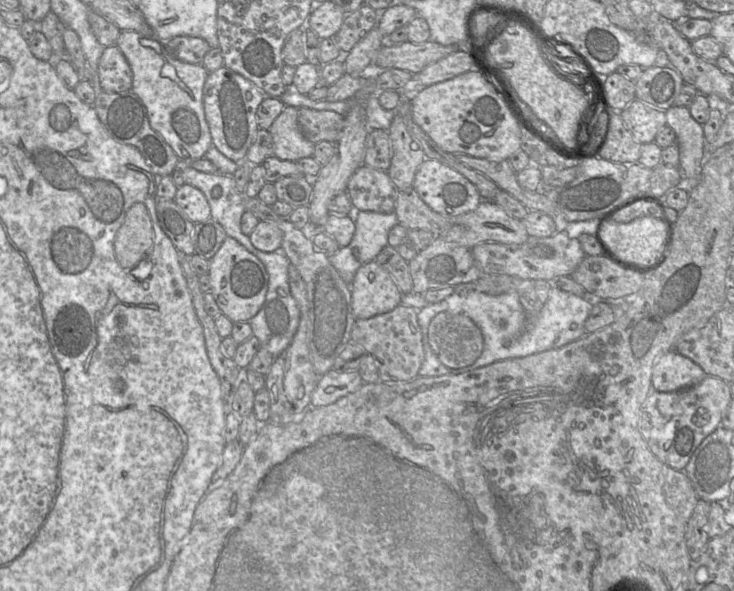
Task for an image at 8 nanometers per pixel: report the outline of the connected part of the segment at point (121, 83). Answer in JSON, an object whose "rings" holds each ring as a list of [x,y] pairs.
{"rings":[[[116,45],[104,48],[97,72],[100,90],[108,93],[122,93],[132,89],[132,69],[126,57]]]}

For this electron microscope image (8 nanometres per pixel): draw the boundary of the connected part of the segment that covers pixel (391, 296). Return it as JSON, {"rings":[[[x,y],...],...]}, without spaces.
{"rings":[[[375,260],[358,269],[351,293],[356,320],[392,311],[402,303],[403,296],[390,273]]]}

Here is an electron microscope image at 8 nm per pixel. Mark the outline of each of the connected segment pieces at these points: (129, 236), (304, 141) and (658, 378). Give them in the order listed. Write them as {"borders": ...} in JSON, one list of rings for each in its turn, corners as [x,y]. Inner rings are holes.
{"borders":[[[[133,204],[114,239],[114,252],[122,268],[134,268],[147,258],[154,243],[154,231],[146,206]]],[[[285,106],[268,129],[274,142],[274,156],[281,160],[298,161],[313,157],[315,144],[302,133],[298,123],[298,108]]],[[[676,350],[662,355],[652,371],[652,390],[671,392],[699,383],[707,375],[704,370]]]]}

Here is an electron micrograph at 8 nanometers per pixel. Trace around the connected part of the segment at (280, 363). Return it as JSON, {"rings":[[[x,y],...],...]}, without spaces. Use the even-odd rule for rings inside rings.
{"rings":[[[290,263],[289,284],[292,296],[300,309],[300,322],[290,345],[275,358],[266,376],[266,388],[270,396],[270,420],[277,425],[287,425],[296,421],[311,406],[312,393],[320,376],[314,370],[309,349],[309,305],[304,280]]]}

